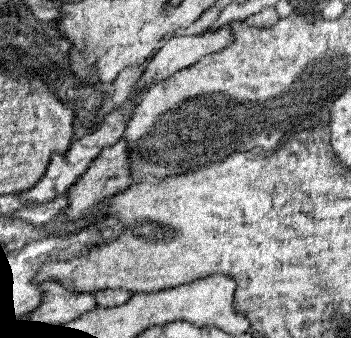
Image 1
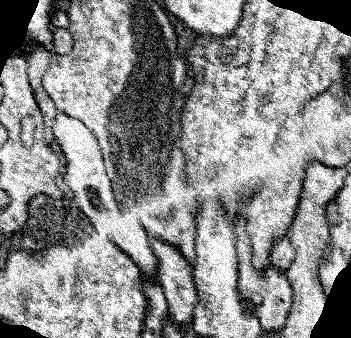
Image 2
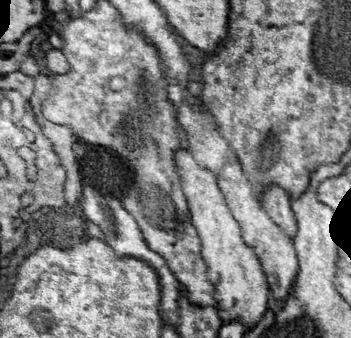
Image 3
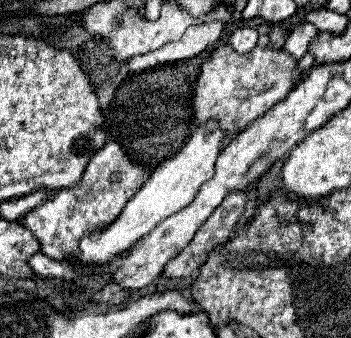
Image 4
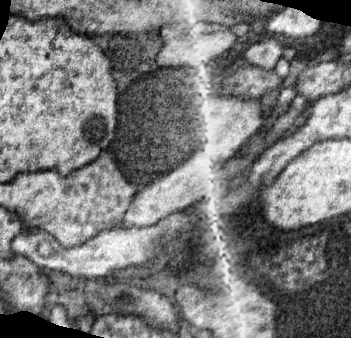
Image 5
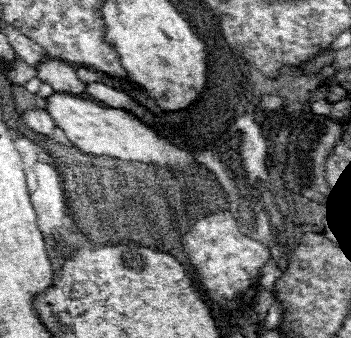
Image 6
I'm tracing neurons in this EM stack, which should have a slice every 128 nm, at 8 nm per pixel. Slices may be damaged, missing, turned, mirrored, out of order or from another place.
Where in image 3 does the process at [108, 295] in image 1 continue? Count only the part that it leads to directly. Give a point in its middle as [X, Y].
[275, 201]

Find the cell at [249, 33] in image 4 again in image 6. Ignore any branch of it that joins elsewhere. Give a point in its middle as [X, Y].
[39, 119]

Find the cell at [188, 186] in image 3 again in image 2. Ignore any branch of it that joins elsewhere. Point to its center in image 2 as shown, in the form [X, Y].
[221, 316]

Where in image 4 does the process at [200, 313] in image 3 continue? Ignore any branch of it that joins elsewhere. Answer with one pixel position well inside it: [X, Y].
[7, 245]

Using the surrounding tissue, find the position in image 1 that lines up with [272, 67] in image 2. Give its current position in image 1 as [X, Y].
[308, 227]

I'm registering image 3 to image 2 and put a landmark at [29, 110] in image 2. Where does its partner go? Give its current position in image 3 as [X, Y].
[27, 127]

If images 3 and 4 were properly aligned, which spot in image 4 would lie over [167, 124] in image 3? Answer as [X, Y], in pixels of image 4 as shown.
[217, 151]

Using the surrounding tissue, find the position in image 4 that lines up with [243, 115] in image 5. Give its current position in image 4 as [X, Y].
[234, 108]

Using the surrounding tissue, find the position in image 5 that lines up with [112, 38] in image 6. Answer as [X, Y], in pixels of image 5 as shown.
[314, 152]

